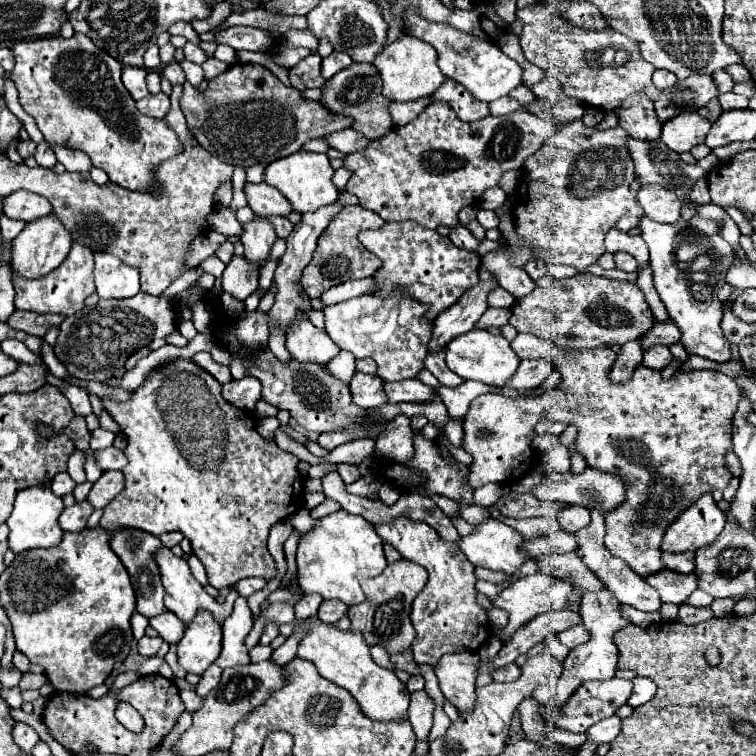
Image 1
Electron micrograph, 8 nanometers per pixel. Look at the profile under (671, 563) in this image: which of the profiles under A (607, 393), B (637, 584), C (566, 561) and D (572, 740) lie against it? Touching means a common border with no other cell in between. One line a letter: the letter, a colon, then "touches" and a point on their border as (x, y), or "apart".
A: touches (662, 561)
B: apart
C: apart
D: apart

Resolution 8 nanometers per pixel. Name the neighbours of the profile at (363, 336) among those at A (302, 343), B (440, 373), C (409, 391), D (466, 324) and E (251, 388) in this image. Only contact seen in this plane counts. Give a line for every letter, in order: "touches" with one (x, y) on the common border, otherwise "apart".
A: touches (332, 339)
B: touches (423, 360)
C: touches (400, 379)
D: touches (430, 337)
E: apart

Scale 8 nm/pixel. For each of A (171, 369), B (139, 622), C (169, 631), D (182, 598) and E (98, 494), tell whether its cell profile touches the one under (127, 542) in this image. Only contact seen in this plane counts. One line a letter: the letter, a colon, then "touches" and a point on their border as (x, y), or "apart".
A: touches (137, 529)
B: touches (142, 614)
C: touches (159, 614)
D: touches (160, 579)
E: apart

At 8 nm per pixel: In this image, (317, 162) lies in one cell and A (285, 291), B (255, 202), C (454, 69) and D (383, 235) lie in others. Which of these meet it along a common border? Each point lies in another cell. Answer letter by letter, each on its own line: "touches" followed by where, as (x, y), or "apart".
A: touches (320, 207)
B: touches (280, 192)
C: apart
D: apart

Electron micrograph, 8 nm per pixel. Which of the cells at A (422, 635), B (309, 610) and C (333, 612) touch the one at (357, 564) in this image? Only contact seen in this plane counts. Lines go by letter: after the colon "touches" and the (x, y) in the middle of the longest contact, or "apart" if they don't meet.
A: touches (378, 534)
B: touches (315, 593)
C: touches (337, 600)

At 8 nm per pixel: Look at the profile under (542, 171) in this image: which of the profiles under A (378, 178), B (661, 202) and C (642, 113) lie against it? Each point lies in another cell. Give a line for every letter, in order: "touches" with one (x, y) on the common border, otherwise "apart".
A: touches (537, 150)
B: touches (639, 204)
C: touches (625, 130)

